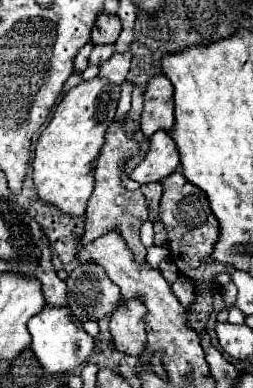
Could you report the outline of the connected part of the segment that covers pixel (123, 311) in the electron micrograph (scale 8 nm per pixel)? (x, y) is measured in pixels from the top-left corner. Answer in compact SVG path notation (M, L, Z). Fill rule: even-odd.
M141 297L121 301L111 315L109 331L119 351L127 355L141 355L145 347L145 305Z

